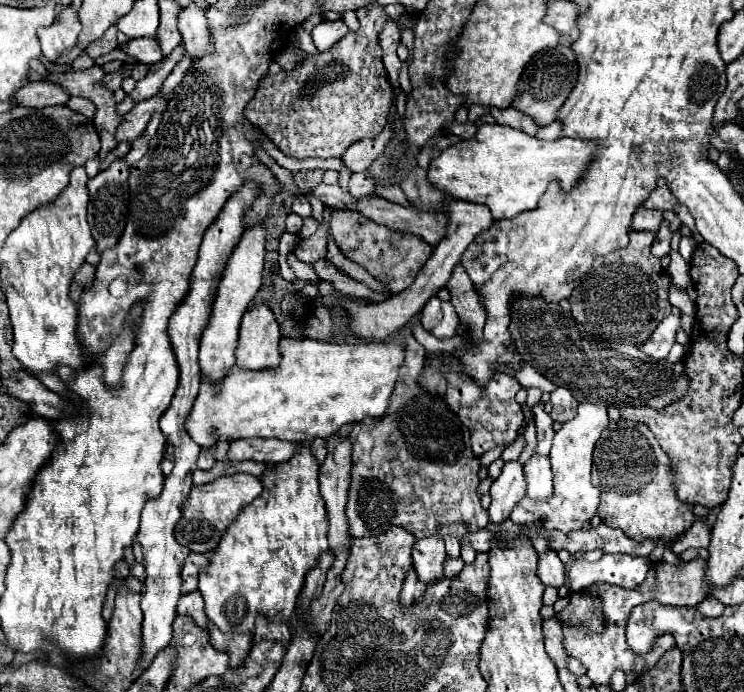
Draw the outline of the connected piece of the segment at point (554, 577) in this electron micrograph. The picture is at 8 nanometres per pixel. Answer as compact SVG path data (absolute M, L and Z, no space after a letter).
M551 548L539 554L539 578L545 586L563 586L565 584L565 566L559 560L557 552Z

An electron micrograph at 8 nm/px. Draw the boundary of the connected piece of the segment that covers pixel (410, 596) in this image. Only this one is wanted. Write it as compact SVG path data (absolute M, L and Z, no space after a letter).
M411 570L407 574L407 578L403 582L403 590L401 590L401 604L403 604L403 608L409 610L421 598L423 592L425 592L425 586L415 578L415 572Z

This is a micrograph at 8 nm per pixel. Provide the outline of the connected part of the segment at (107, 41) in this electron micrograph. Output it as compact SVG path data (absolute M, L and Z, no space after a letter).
M113 24L99 40L95 40L95 42L91 42L91 44L87 46L87 54L89 54L91 58L99 58L99 56L115 50L115 48L119 46L119 42L117 42L117 32L119 32L119 30L117 30L117 26Z

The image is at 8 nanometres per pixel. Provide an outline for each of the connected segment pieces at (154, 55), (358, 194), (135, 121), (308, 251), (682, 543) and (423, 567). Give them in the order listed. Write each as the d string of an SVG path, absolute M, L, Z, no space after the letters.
M135 38L129 40L125 46L121 46L123 52L127 52L129 56L137 58L143 64L157 64L159 60L163 60L163 52L161 46L155 38Z
M351 174L351 182L349 182L349 192L353 198L363 198L363 196L369 196L373 194L375 190L375 184L373 180L367 176L367 174Z
M161 92L155 94L153 98L147 98L143 102L137 102L133 106L133 110L125 114L123 122L117 128L117 134L115 134L117 142L121 142L121 140L131 142L137 136L141 136L141 132L145 130L145 126L151 120L151 116L153 114L161 114L167 108L167 102L169 102L169 98L165 98Z
M325 206L323 211L323 222L319 223L318 228L309 238L301 240L301 244L295 250L295 256L301 262L315 262L319 258L325 258L327 252L327 234L329 234L329 222L332 213L335 211L333 207Z
M699 518L699 520L695 520L691 530L687 530L679 540L673 542L671 550L679 556L687 548L707 548L709 546L709 534L711 532L709 532L707 518Z
M441 538L417 540L413 546L413 570L423 584L435 584L443 580L443 562L445 562L445 546Z

